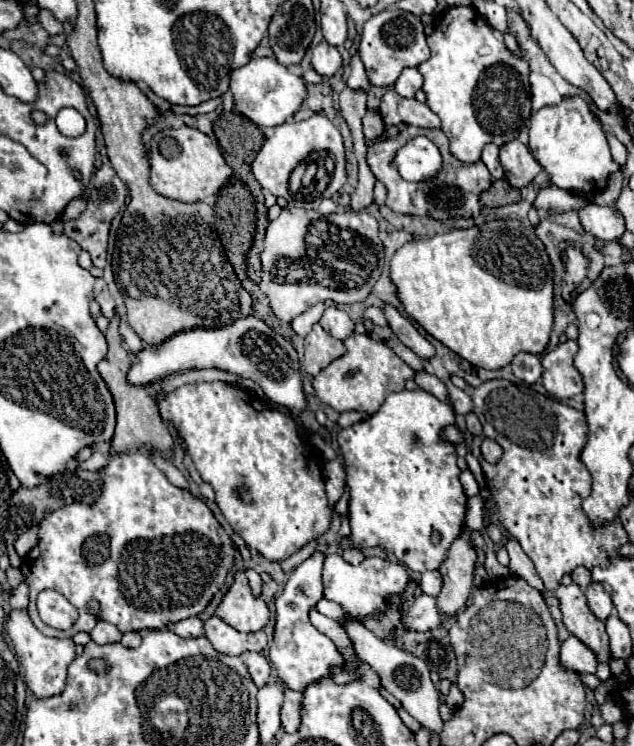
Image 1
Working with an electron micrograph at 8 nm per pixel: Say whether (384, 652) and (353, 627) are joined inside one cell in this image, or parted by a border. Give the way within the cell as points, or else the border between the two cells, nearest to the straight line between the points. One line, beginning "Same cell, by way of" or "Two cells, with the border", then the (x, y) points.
Same cell, by way of (369, 640)

